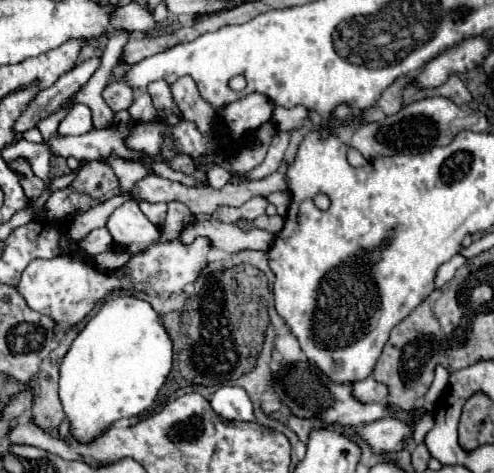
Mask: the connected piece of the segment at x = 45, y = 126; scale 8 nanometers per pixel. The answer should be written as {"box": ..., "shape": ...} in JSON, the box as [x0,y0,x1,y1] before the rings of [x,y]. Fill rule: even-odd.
{"box":[39,110,67,142],"shape":[[[57,110],[53,116],[49,116],[49,118],[45,118],[45,120],[39,122],[39,130],[41,130],[45,142],[47,142],[53,134],[57,134],[57,126],[59,126],[59,122],[65,118],[65,114],[67,114],[67,110]]]}

